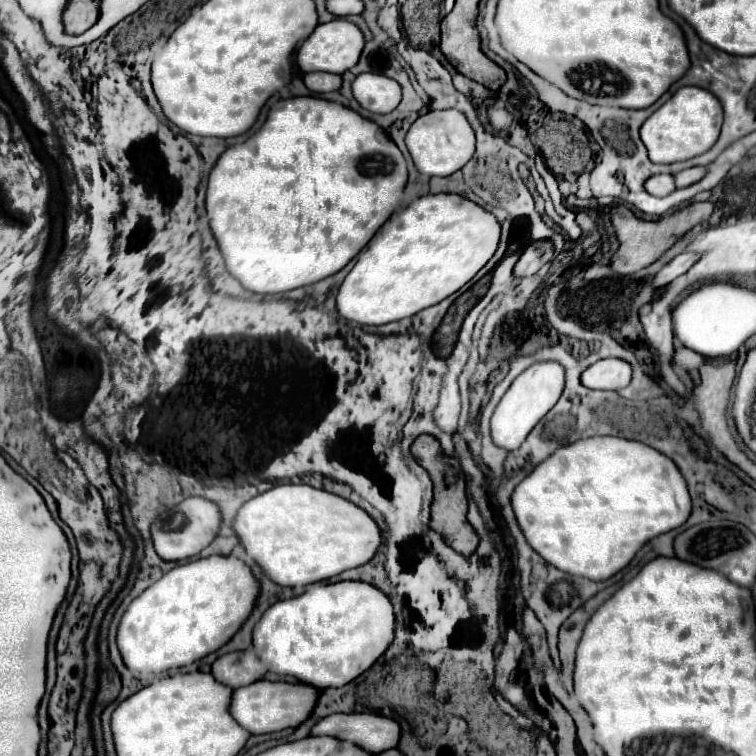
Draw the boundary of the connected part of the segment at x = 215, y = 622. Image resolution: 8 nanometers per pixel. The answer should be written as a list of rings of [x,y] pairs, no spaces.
[[[207,556],[175,566],[131,602],[121,618],[117,646],[123,662],[139,672],[193,664],[227,644],[251,616],[261,586],[249,564],[233,556]]]

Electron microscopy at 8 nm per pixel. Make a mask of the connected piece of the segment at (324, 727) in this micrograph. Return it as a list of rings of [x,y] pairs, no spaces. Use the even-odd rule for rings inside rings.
[[[331,714],[323,718],[313,730],[313,736],[333,736],[349,742],[357,742],[371,754],[397,748],[401,740],[401,726],[393,718],[379,714]]]

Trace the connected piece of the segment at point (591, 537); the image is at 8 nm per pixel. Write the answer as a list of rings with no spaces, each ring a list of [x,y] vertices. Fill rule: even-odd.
[[[593,436],[555,450],[513,492],[513,510],[529,544],[559,570],[607,580],[623,570],[633,556],[653,538],[675,530],[691,516],[691,496],[677,464],[659,450],[617,436]]]

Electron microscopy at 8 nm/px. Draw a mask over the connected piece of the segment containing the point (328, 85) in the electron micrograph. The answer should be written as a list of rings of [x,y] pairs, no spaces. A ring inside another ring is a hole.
[[[309,72],[303,74],[303,82],[311,92],[333,92],[341,88],[341,76],[339,74],[329,74],[329,72]]]

